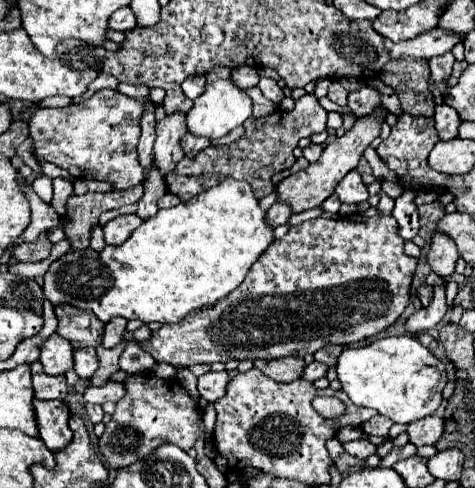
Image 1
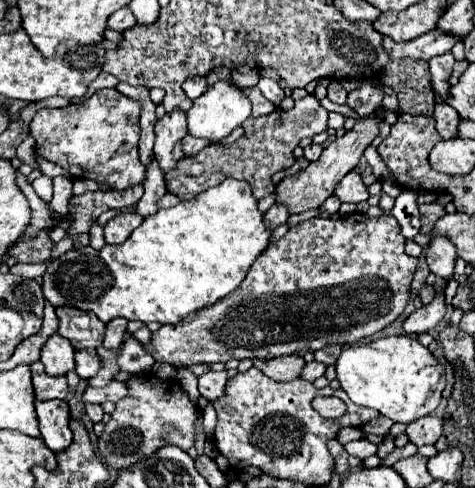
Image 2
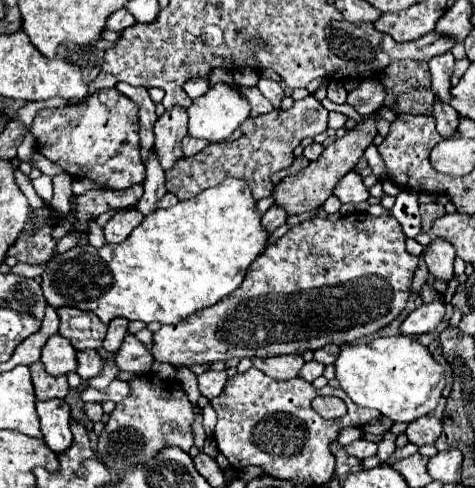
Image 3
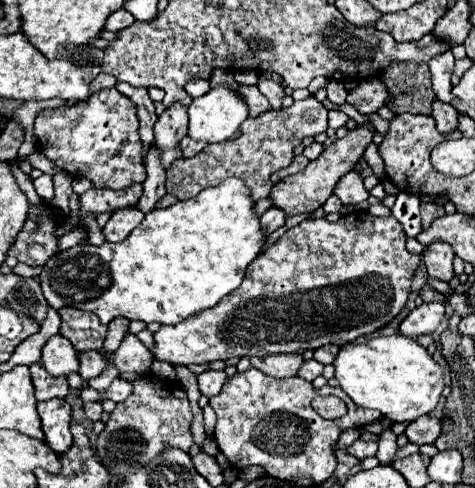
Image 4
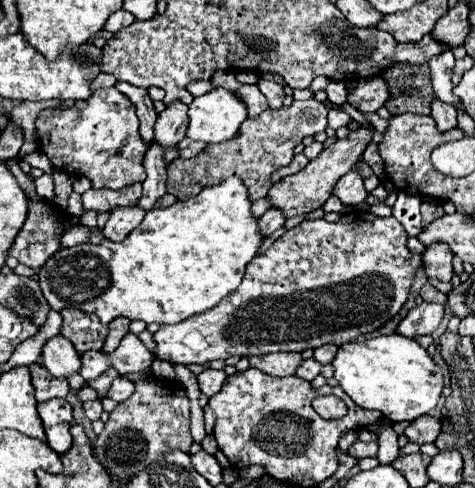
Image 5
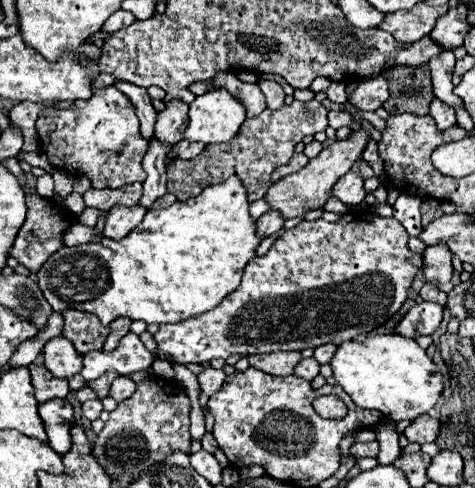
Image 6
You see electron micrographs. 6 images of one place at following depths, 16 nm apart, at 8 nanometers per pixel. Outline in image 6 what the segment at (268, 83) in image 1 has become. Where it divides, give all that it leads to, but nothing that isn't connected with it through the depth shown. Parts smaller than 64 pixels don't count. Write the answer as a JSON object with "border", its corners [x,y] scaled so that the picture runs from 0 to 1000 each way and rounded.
{"border":[[[547,164],[547,184],[556,189],[560,197],[560,209],[564,209],[564,221],[573,225],[585,225],[594,213],[598,213],[598,184],[585,168],[577,164]]]}

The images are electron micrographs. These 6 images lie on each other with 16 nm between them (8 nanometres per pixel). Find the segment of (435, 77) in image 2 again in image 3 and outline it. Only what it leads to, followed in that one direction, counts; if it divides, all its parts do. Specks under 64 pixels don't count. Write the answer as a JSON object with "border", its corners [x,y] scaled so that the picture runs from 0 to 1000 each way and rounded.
{"border":[[[952,107],[926,111],[926,115],[909,119],[901,131],[905,131],[905,152],[909,152],[909,184],[914,184],[914,193],[931,209],[947,209],[952,205],[947,156],[952,156],[952,139],[956,139]]]}

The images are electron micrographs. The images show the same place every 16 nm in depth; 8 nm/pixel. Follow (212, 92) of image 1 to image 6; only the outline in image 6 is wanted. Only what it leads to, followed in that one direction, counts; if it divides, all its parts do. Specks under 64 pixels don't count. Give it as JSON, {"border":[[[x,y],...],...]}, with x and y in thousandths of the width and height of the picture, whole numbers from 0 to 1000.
{"border":[[[451,180],[400,213],[400,250],[387,283],[425,295],[467,295],[488,287],[518,246],[514,217],[480,184]]]}

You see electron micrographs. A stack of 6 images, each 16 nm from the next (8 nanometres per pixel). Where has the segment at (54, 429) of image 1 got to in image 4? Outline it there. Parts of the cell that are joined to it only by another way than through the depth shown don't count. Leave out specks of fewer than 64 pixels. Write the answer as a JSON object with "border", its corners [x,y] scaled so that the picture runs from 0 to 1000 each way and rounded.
{"border":[[[114,816],[80,824],[80,848],[88,861],[88,881],[97,889],[97,910],[118,926],[135,930],[152,914],[152,836],[139,820]]]}

